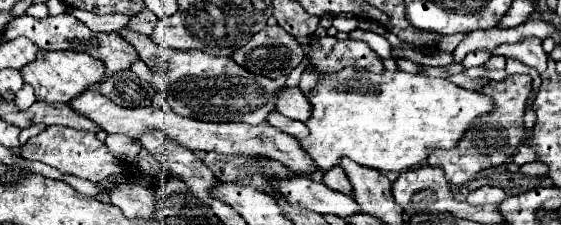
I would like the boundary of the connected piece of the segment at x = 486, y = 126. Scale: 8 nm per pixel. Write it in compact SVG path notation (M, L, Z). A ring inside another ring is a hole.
M526 74L508 76L502 82L488 82L480 92L494 100L494 110L476 118L452 150L432 150L428 156L428 164L444 168L446 180L456 186L470 182L480 170L506 164L518 152L524 136L524 108L532 94L532 78Z

